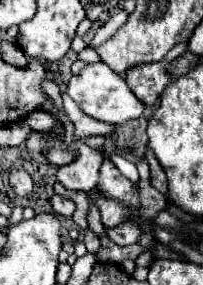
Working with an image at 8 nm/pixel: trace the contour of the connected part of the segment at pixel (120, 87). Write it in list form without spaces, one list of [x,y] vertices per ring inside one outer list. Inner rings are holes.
[[[105,63],[87,65],[79,75],[73,75],[67,85],[67,95],[81,107],[83,113],[87,113],[89,117],[93,117],[97,121],[111,123],[115,127],[127,123],[131,119],[139,119],[145,109],[145,105],[139,103],[139,99],[131,93],[125,79],[119,73],[111,71]]]

